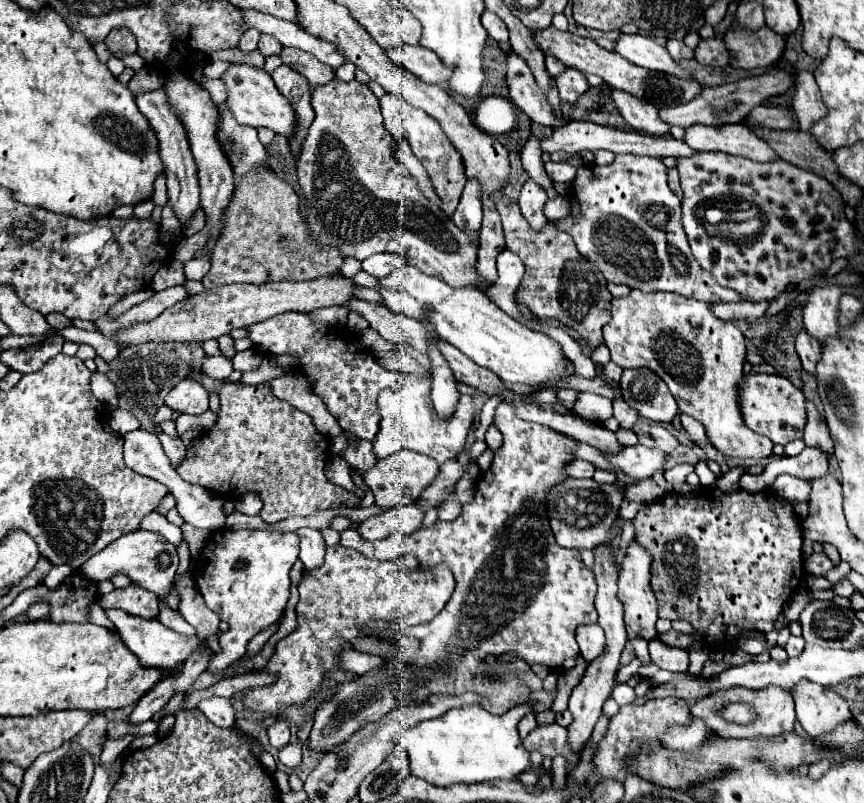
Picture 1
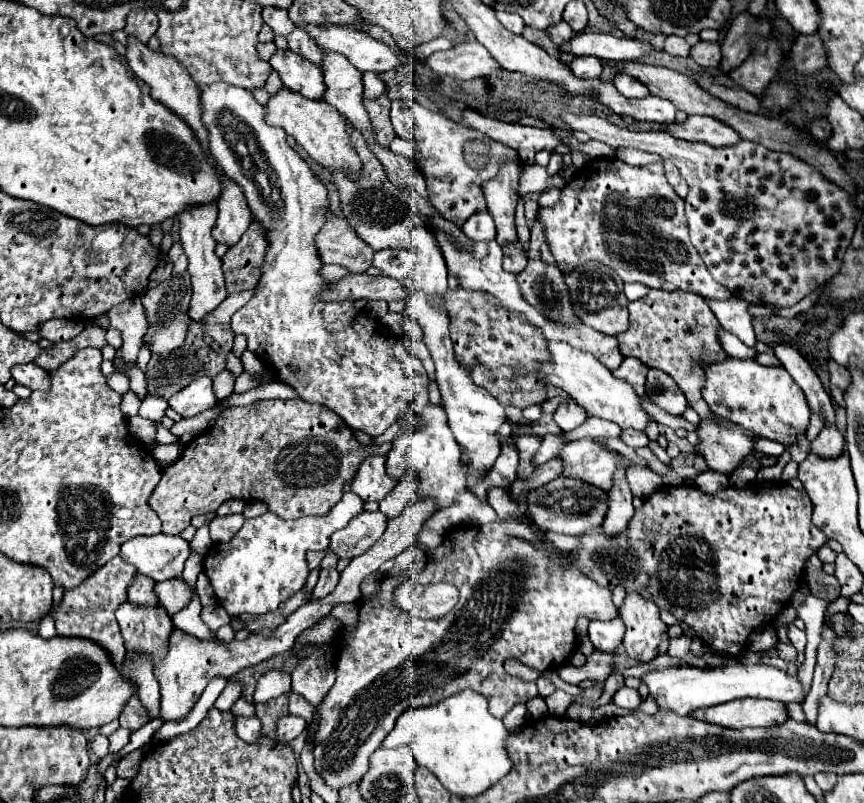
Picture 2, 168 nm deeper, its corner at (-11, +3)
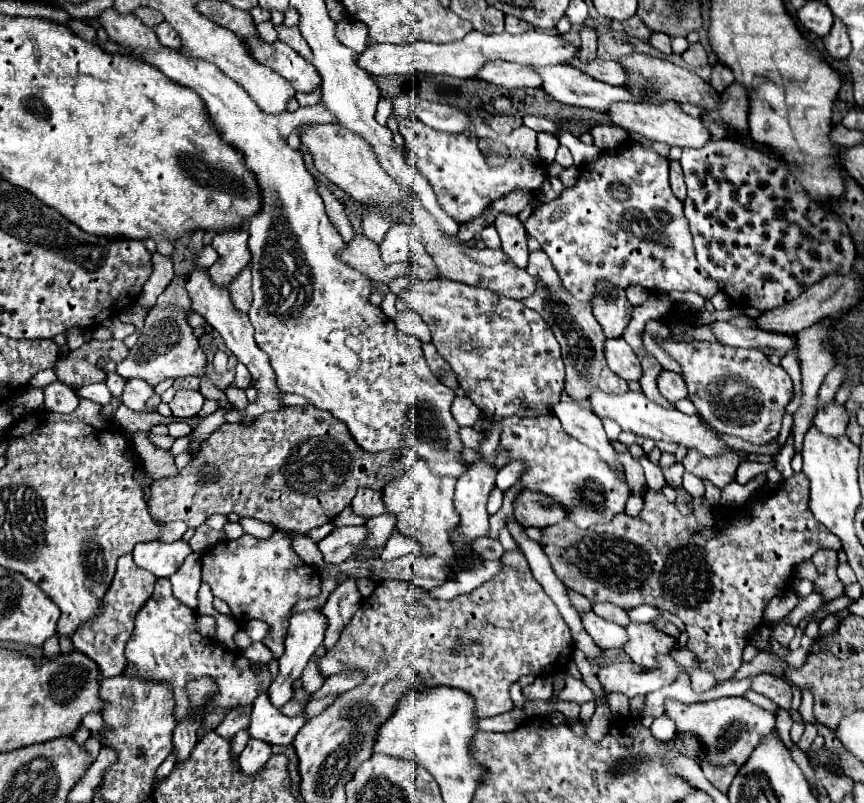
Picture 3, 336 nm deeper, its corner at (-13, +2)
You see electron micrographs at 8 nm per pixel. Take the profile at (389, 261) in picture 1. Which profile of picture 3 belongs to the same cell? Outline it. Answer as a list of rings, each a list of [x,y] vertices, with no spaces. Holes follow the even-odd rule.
[[[394,225],[390,231],[386,231],[382,243],[380,243],[380,253],[384,263],[400,263],[410,257],[410,241],[408,241],[408,225]]]

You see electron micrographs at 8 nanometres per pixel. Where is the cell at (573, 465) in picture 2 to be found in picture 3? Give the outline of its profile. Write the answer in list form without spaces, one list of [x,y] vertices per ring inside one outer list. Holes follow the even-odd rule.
[[[484,413],[472,427],[460,429],[460,439],[466,447],[480,449],[484,435],[490,431],[500,431],[498,453],[510,453],[512,461],[522,461],[524,471],[520,475],[520,485],[528,491],[550,495],[562,507],[568,507],[568,519],[582,529],[588,529],[596,523],[608,523],[614,515],[624,513],[626,499],[614,499],[612,487],[612,467],[596,455],[584,443],[572,439],[556,419],[556,415],[540,417],[498,417]]]

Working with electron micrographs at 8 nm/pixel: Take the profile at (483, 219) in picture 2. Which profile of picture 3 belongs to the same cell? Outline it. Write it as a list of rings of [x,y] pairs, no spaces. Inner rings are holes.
[[[488,225],[488,227],[484,227],[484,231],[480,233],[480,241],[482,241],[486,247],[492,247],[492,249],[500,247],[500,237],[498,237],[498,231],[496,231],[496,227],[494,227],[494,225]]]

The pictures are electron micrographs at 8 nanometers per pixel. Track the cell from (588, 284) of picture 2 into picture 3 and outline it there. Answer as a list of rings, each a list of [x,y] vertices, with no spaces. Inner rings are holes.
[[[598,283],[598,295],[592,301],[594,317],[602,325],[606,337],[622,337],[632,313],[626,291],[612,283]]]

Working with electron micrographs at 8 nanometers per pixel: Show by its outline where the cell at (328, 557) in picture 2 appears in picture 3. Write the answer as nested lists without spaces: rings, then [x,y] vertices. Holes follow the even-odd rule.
[[[310,609],[310,611],[304,611],[300,615],[294,615],[290,619],[290,629],[288,629],[288,637],[286,637],[286,653],[278,659],[280,663],[280,671],[278,675],[274,677],[270,689],[268,689],[268,697],[270,697],[270,703],[274,707],[284,707],[284,703],[288,703],[292,697],[294,697],[294,689],[292,689],[292,683],[296,679],[300,679],[304,667],[308,665],[308,659],[314,655],[314,651],[322,645],[324,641],[324,631],[326,631],[326,625],[328,625],[328,619],[316,611],[316,609]]]

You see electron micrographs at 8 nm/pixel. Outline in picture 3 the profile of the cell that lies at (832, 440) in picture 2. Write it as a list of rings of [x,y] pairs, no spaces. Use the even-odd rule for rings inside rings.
[[[826,403],[824,407],[818,409],[814,425],[826,435],[834,435],[834,437],[844,435],[848,425],[848,411],[844,409],[844,405]]]

